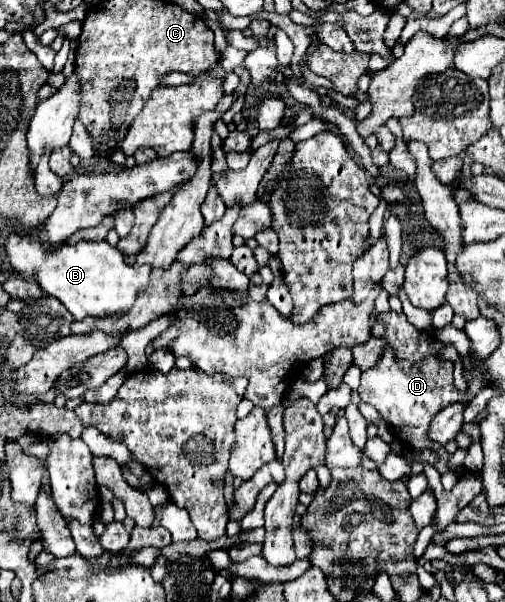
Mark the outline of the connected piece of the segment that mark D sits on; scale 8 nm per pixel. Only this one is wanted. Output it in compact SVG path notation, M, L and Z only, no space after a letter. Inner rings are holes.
M379 313L377 321L385 323L385 333L383 339L389 343L385 347L385 355L373 365L371 369L361 373L361 385L359 385L359 395L365 403L373 405L381 419L385 419L399 443L411 449L435 449L439 453L435 469L439 473L447 473L447 461L451 455L445 453L445 449L433 441L427 439L427 429L429 421L439 413L439 409L453 405L453 403L464 403L467 405L474 396L489 387L489 379L485 376L485 371L473 361L473 371L464 372L467 381L467 392L461 393L453 385L454 363L447 359L437 357L443 349L443 345L431 335L417 331L405 317L405 313Z

